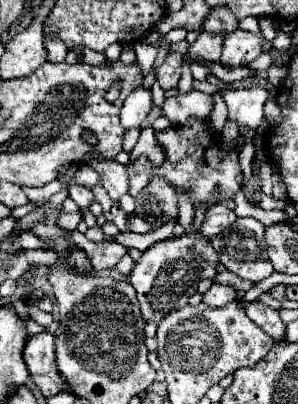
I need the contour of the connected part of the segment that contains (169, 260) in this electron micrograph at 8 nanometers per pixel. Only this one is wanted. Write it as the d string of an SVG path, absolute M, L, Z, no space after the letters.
M199 232L183 234L179 238L167 238L153 244L149 250L143 252L141 260L133 266L133 272L129 276L129 282L137 290L143 318L159 324L169 310L187 304L187 300L197 292L197 284L203 278L217 276L217 264L217 250L211 246L211 240L203 238Z

